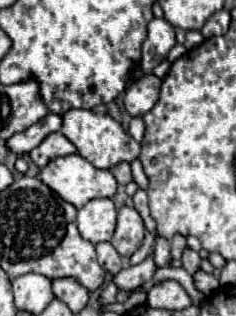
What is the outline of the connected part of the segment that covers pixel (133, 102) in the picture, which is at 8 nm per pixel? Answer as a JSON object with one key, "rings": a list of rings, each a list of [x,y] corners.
{"rings":[[[145,74],[139,80],[135,80],[127,92],[125,92],[125,108],[131,116],[143,116],[149,112],[155,102],[159,100],[161,90],[161,78],[155,74]]]}

